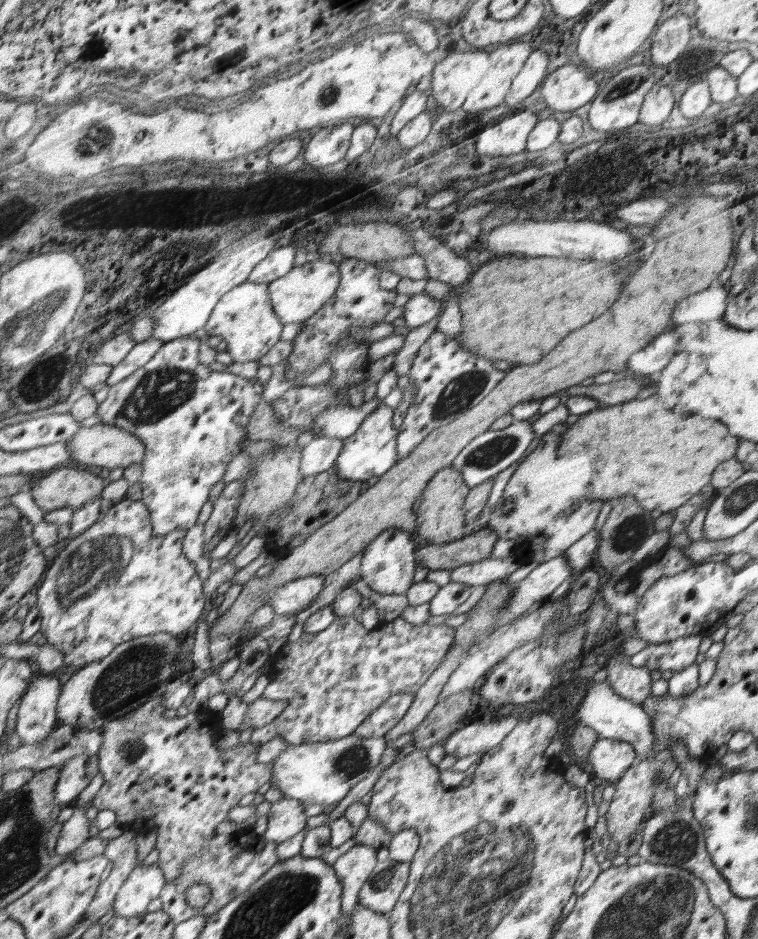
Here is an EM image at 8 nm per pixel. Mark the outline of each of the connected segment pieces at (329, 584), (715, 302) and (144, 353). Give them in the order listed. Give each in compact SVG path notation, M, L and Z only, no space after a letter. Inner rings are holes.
M360 550L360 552L346 562L345 566L325 576L325 585L320 591L320 594L312 600L312 604L310 604L306 610L296 615L295 625L300 623L304 624L314 612L324 606L331 605L334 602L334 598L336 598L342 590L351 586L350 584L356 580L356 576L360 575L363 556L364 550Z
M716 280L706 292L688 296L676 306L673 313L673 325L718 320L725 313L728 304L728 292L725 286Z
M152 338L147 342L138 343L134 351L120 364L116 366L112 376L106 383L109 387L122 383L129 379L134 373L146 367L165 347L164 340Z

